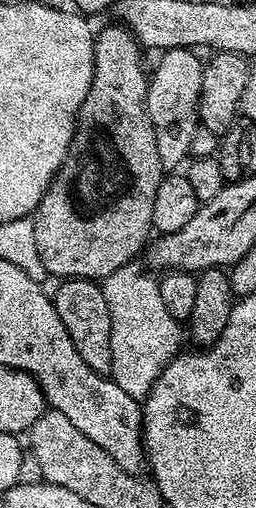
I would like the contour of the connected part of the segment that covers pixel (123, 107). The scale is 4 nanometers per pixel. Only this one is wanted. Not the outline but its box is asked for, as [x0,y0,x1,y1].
[32,26,164,282]

